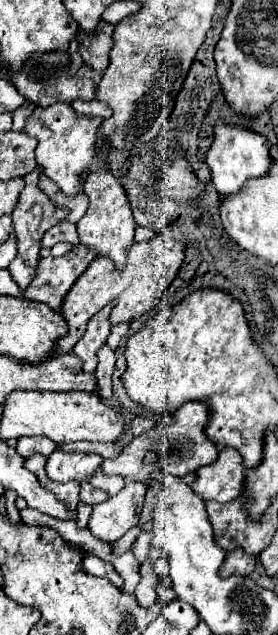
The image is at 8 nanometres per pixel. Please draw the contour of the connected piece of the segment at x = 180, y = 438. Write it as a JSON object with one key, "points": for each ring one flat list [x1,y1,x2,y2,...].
{"points":[[196,401,186,403,174,413,170,421,158,423,144,435,134,437,116,459,106,459,102,463,102,469,106,475,120,475,128,481,142,481,142,483,146,483,154,471,166,471,176,477,194,473,198,467,214,463,218,455,216,445,204,435,206,425,208,425,208,405]]}

